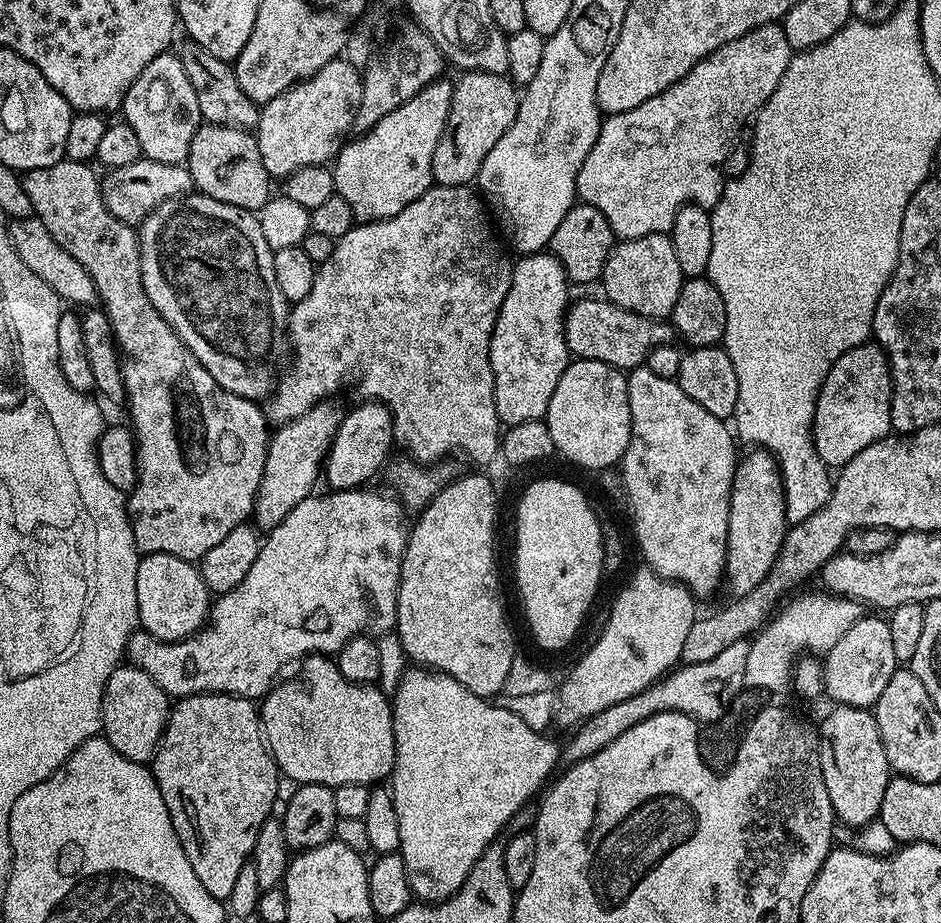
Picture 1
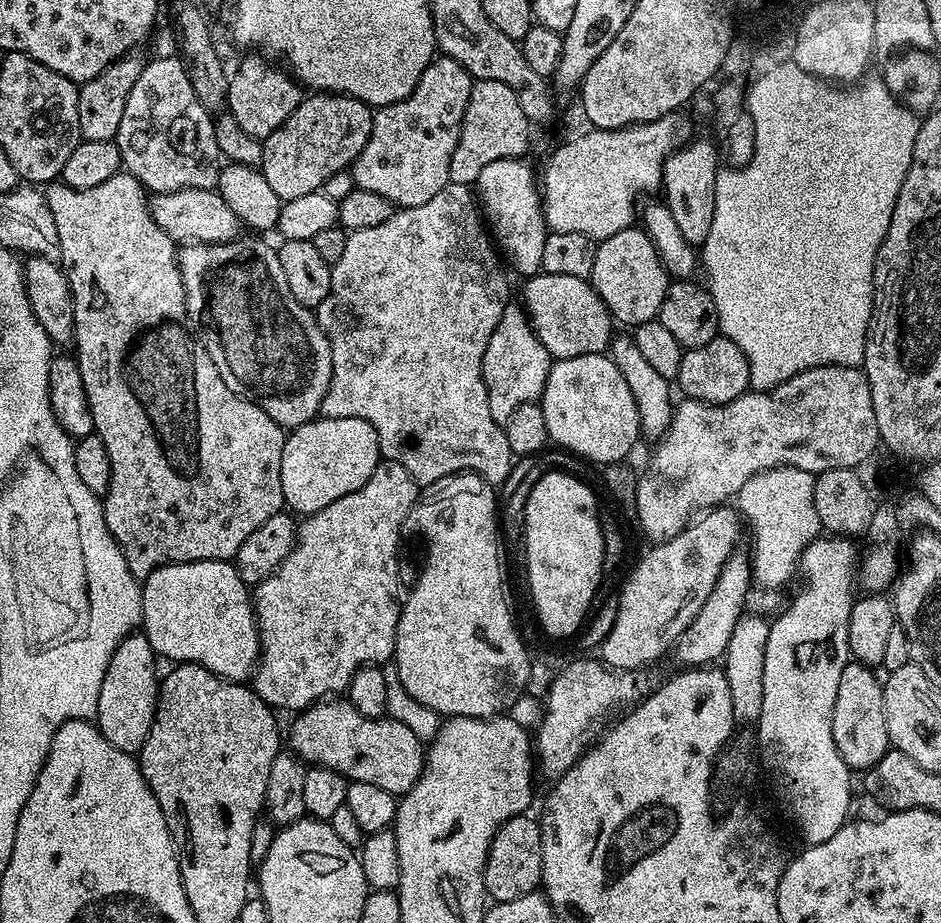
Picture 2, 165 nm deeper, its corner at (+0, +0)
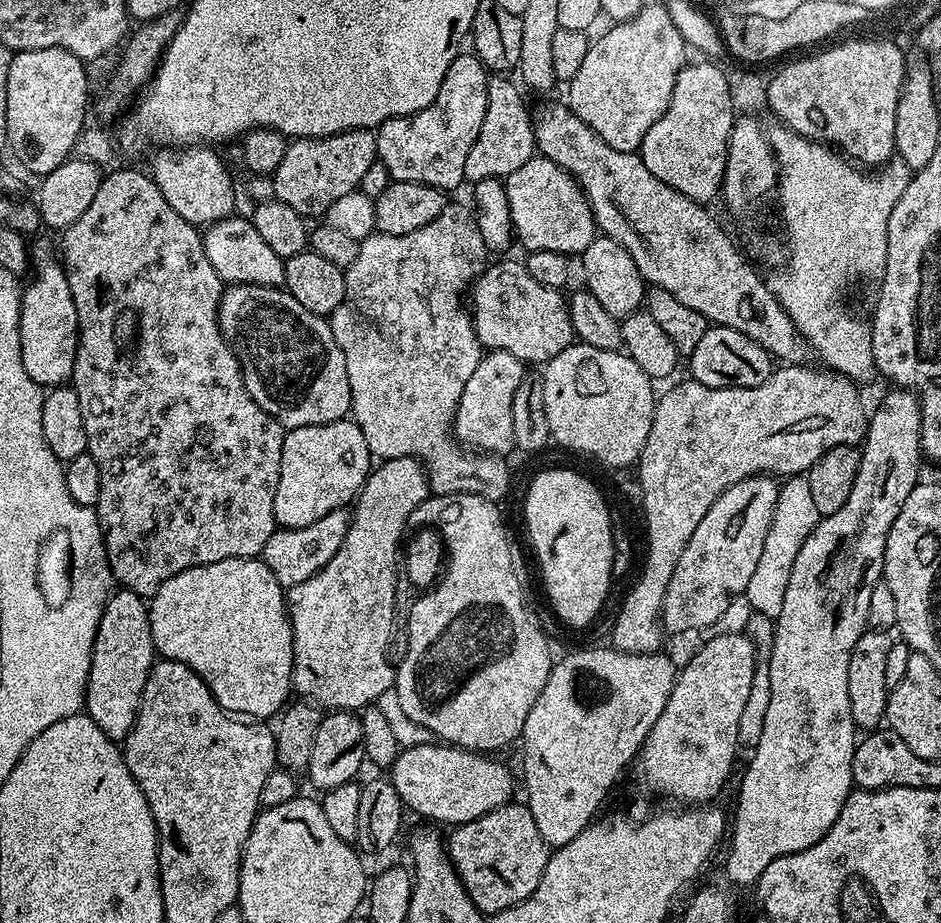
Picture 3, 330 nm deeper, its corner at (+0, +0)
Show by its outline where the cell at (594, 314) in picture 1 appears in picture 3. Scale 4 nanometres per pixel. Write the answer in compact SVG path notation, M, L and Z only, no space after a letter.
M500 258L497 262L489 263L479 278L472 283L470 289L470 311L472 313L472 325L474 330L478 334L481 345L485 349L495 350L497 352L505 352L506 354L514 354L514 358L524 361L525 365L543 366L548 363L549 360L553 360L558 354L562 354L562 350L566 350L574 342L572 334L572 323L570 322L570 314L568 313L568 302L565 293L558 288L551 288L550 286L542 286L542 282L537 282L535 278L530 278L530 274L524 269L523 263L519 259L517 260L504 260L508 258Z

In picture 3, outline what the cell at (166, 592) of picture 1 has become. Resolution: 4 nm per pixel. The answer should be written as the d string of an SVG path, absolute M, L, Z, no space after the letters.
M226 558L222 562L194 566L182 570L182 574L174 574L174 578L162 582L162 586L158 586L158 590L150 597L148 617L150 618L150 634L157 653L165 660L182 662L186 666L190 666L190 670L194 670L194 674L198 674L198 678L202 678L202 682L206 682L206 686L218 702L218 706L222 706L237 717L255 718L257 721L264 722L269 719L267 716L275 717L289 703L292 692L292 663L294 662L292 622L288 619L286 589L278 582L278 578L274 578L274 574L270 574L263 559Z

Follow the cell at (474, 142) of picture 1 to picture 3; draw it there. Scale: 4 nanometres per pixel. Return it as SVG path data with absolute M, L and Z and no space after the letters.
M496 74L489 79L486 118L482 118L482 130L478 130L478 138L474 138L474 146L470 146L470 154L466 157L465 181L507 178L514 174L514 170L518 170L518 166L526 166L528 159L536 152L536 135L532 129L533 113L530 108L528 112L528 104L524 101L525 93L518 87L517 81L508 79L512 78L504 74Z

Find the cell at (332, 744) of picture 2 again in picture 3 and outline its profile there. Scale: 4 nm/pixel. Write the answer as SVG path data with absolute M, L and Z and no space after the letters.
M429 742L401 750L392 763L390 779L409 813L417 812L428 820L437 820L440 824L448 824L447 826L459 826L474 818L482 818L482 814L500 808L513 799L511 770L502 761L492 759L496 758L443 742Z

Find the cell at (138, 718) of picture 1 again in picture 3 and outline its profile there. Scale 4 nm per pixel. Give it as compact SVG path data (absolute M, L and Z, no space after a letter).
M127 590L113 591L102 610L102 618L98 622L83 706L83 711L92 719L94 726L98 726L98 730L102 730L102 734L106 734L111 740L123 742L128 737L128 732L136 721L142 690L146 686L146 678L157 656L158 653L150 634L150 618L145 597Z

